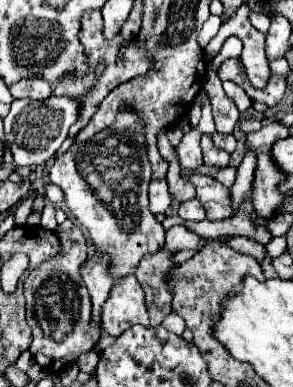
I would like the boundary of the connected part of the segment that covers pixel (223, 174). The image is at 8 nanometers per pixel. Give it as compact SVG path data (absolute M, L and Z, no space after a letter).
M227 166L227 168L223 168L223 170L219 170L217 172L217 180L225 186L225 188L231 188L233 186L233 182L235 182L235 168L231 168L231 166Z

